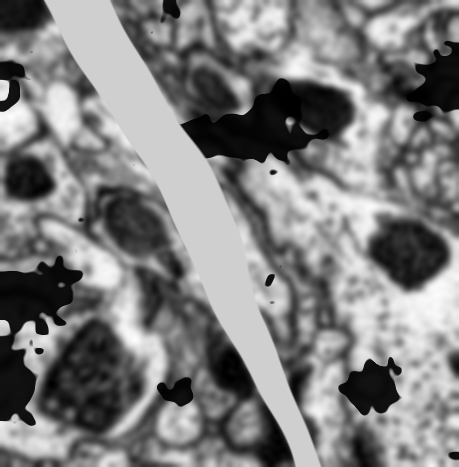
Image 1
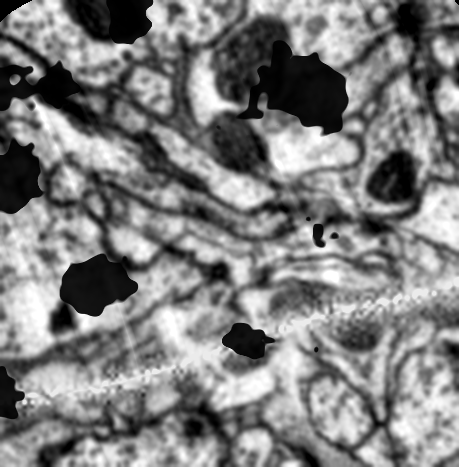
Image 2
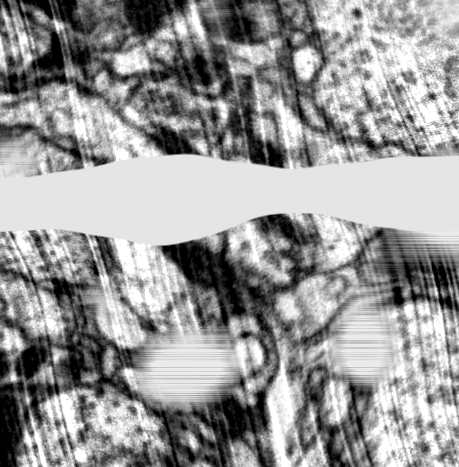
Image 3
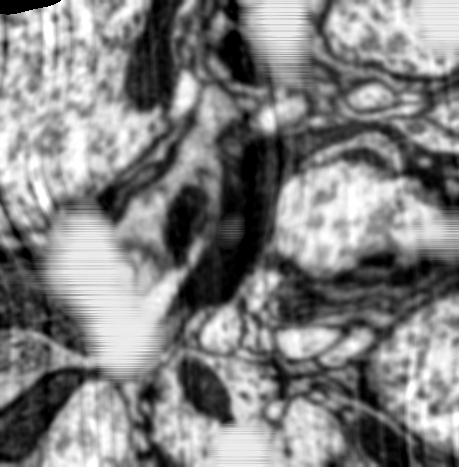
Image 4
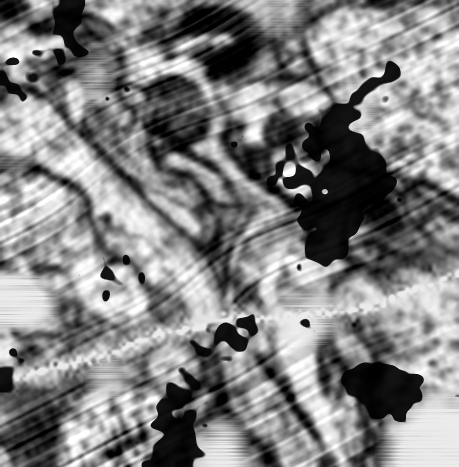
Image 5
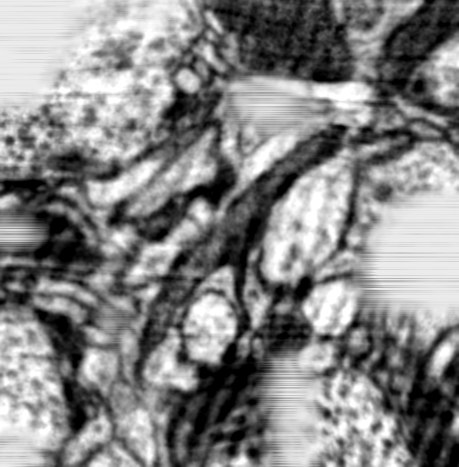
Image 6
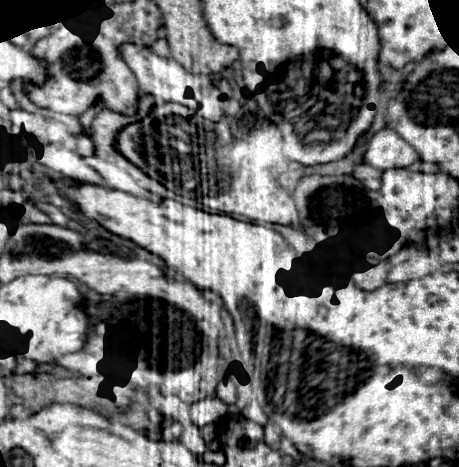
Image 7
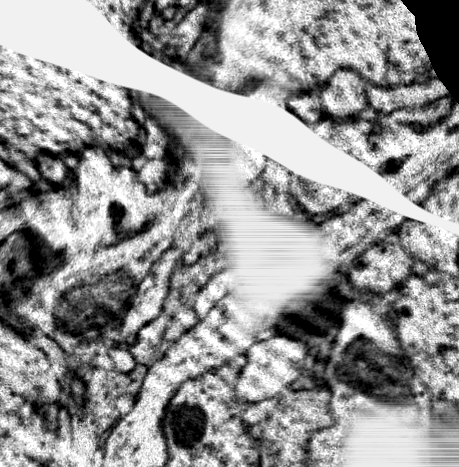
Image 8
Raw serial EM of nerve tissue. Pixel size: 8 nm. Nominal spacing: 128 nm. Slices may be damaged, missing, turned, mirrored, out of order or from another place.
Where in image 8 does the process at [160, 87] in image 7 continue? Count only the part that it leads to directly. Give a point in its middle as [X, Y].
[273, 363]

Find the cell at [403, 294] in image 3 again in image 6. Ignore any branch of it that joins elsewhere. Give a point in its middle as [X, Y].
[46, 285]

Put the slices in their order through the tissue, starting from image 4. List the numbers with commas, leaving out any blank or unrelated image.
4, 6, 3, 5, 8, 2, 1, 7

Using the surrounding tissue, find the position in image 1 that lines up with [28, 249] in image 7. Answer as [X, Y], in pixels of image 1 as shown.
[186, 20]

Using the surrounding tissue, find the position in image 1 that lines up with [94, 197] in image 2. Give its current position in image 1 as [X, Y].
[327, 321]

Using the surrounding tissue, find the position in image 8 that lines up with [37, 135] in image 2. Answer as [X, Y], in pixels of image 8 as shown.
[405, 111]

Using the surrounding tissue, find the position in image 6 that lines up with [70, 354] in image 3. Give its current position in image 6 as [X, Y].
[380, 348]

